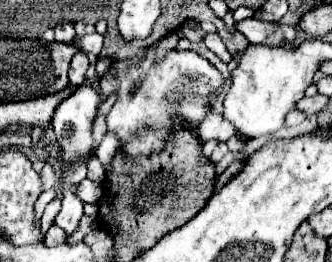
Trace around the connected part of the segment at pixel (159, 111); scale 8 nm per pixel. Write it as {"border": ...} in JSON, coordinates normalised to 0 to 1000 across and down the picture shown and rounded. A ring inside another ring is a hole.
{"border":[[[464,176],[446,183],[446,206],[428,237],[355,237],[349,282],[319,282],[301,298],[301,336],[313,366],[355,351],[355,374],[319,450],[325,496],[361,519],[361,565],[386,565],[398,595],[446,588],[494,565],[494,534],[530,466],[608,473],[627,412],[681,344],[681,305],[663,275],[590,198],[536,198],[518,191],[494,221],[494,237],[464,237]],[[404,313],[428,313],[422,344],[398,366],[392,336]]]}

